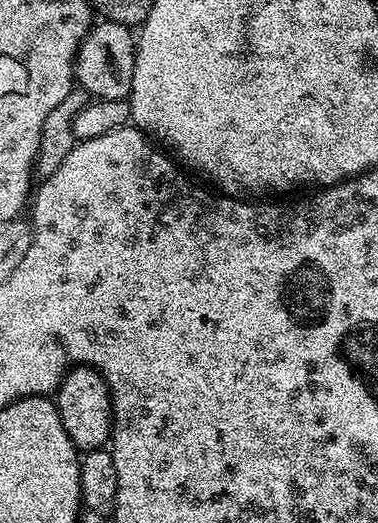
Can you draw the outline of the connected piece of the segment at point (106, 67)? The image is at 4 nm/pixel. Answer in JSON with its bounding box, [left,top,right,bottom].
[74,22,136,101]

